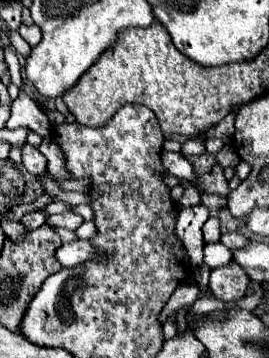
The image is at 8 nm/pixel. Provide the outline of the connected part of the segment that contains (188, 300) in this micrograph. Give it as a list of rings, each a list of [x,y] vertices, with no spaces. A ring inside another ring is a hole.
[[[183,284],[179,286],[169,298],[158,320],[163,324],[173,312],[176,313],[183,306],[192,306],[201,296],[202,292],[197,285]]]

